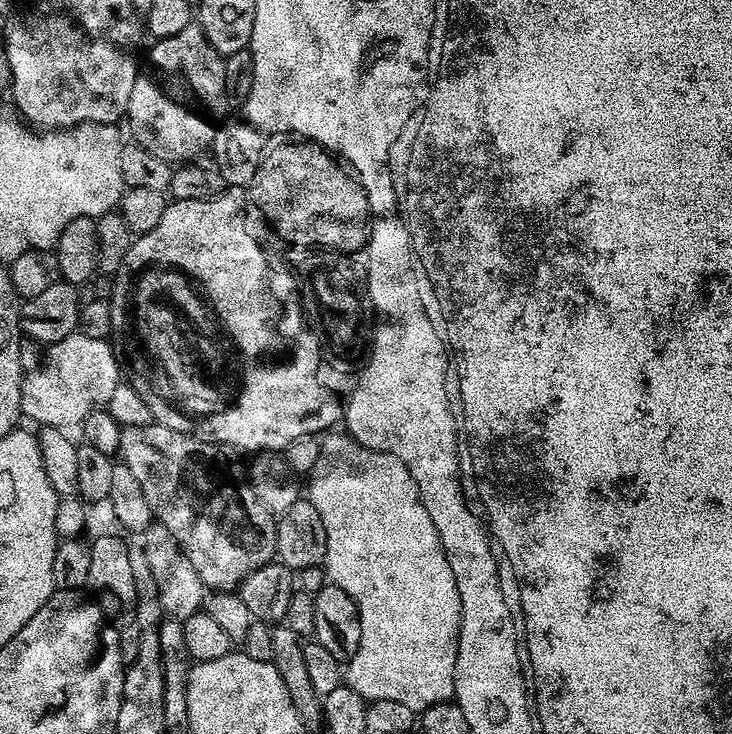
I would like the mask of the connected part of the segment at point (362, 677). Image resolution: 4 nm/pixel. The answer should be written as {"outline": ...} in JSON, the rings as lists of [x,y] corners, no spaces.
{"outline":[[[347,434],[327,436],[323,437],[318,462],[307,477],[309,480],[308,484],[306,480],[306,498],[314,506],[314,510],[322,514],[322,527],[326,530],[326,554],[322,567],[327,579],[342,590],[346,590],[350,598],[354,598],[362,622],[362,642],[358,642],[358,654],[354,654],[354,658],[347,661],[346,683],[355,692],[362,694],[362,698],[366,701],[402,702],[402,706],[410,706],[412,712],[422,714],[430,706],[449,703],[454,697],[454,662],[458,658],[460,641],[460,595],[458,586],[454,582],[454,570],[450,570],[450,562],[442,550],[442,542],[434,526],[434,518],[430,518],[408,467],[398,458],[394,458],[394,454],[364,448]]]}

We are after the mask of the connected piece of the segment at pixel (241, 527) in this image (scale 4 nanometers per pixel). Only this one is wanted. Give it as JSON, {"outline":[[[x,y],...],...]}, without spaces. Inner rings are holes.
{"outline":[[[153,422],[141,428],[121,428],[118,456],[122,463],[130,466],[134,478],[142,482],[146,502],[150,502],[155,519],[174,534],[178,546],[182,546],[186,558],[190,558],[190,566],[198,570],[205,589],[235,592],[251,572],[275,557],[277,517],[260,501],[245,473],[243,476],[239,466],[232,464],[233,453],[227,447],[211,442],[201,443],[193,452],[192,447],[191,436]]]}

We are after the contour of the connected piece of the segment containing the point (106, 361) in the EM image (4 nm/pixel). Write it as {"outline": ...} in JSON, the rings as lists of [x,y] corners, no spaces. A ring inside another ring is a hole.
{"outline":[[[79,330],[66,338],[47,345],[40,364],[25,375],[20,387],[20,411],[25,417],[45,428],[71,429],[71,424],[83,425],[91,412],[101,411],[109,402],[114,390],[122,382],[122,364],[108,340],[90,338]]]}

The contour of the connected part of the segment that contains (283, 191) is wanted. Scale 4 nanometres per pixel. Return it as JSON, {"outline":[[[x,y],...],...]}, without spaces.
{"outline":[[[280,142],[277,148],[269,147],[260,160],[254,178],[247,185],[247,192],[256,192],[260,208],[276,220],[276,228],[288,236],[288,240],[300,240],[300,244],[332,244],[332,248],[352,248],[359,253],[368,247],[370,213],[368,195],[359,179],[333,153],[311,142]]]}

